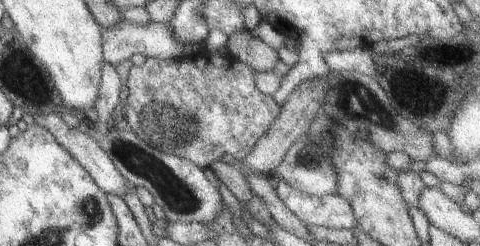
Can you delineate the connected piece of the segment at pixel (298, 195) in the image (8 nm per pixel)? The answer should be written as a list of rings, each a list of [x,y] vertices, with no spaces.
[[[274,180],[276,198],[306,226],[324,226],[336,230],[353,229],[355,216],[347,200],[338,195],[316,197],[290,188],[284,180]]]

